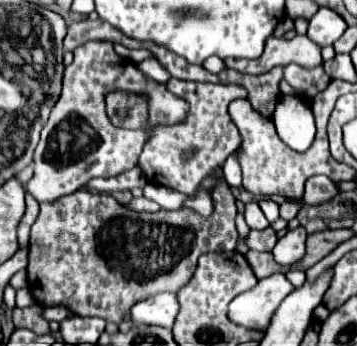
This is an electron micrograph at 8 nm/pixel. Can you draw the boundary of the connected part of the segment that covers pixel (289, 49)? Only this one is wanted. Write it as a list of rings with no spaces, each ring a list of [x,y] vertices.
[[[296,34],[292,40],[270,36],[258,60],[224,60],[224,64],[244,74],[264,74],[274,66],[288,66],[288,64],[314,68],[322,64],[322,56],[320,46],[308,40],[308,36]]]

